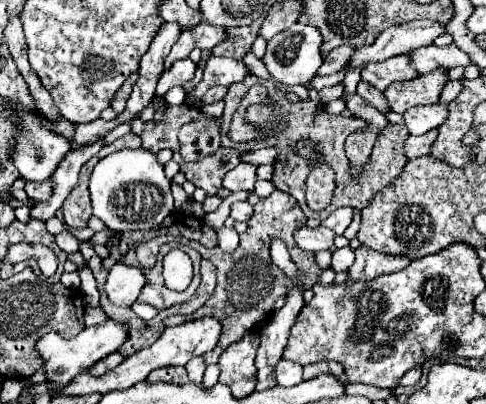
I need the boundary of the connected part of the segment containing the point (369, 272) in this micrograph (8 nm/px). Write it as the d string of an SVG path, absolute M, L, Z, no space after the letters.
M365 245L355 251L355 263L347 269L347 281L371 281L387 273L401 271L411 261L405 257L385 257L385 253L377 253Z

